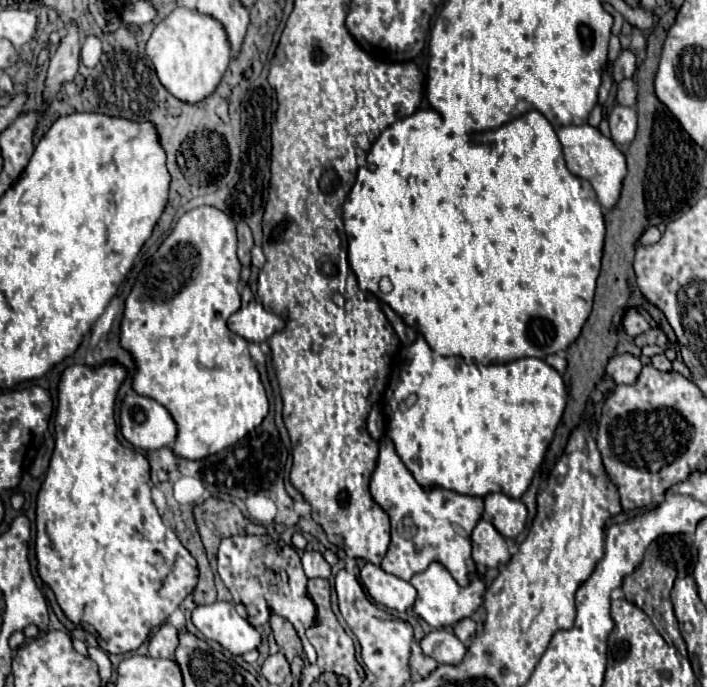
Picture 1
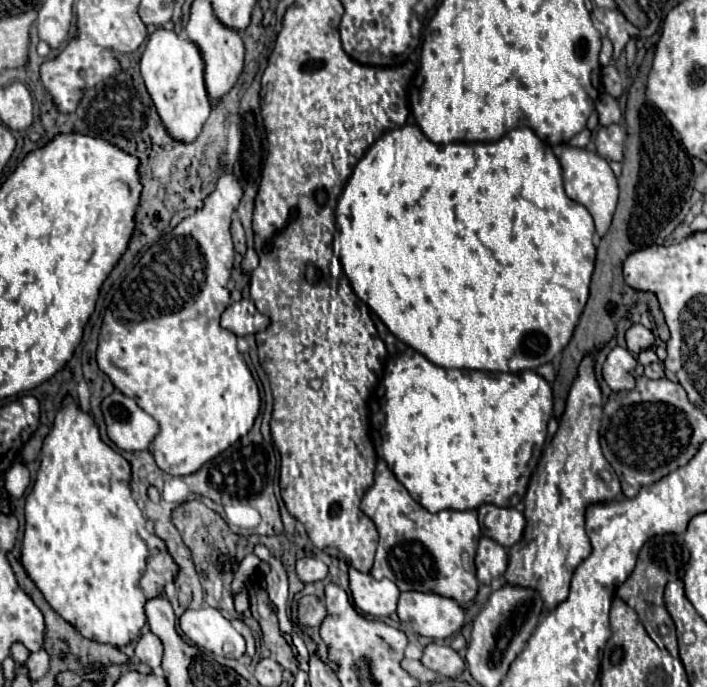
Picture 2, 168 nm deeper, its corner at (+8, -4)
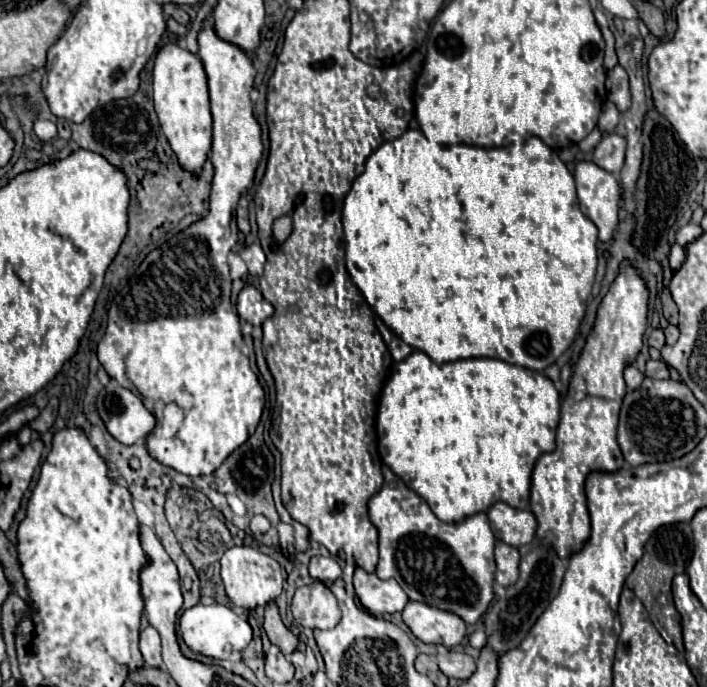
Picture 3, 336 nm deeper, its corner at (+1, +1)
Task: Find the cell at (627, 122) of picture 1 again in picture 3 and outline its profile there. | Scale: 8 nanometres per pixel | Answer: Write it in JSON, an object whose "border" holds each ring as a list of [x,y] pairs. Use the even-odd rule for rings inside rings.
{"border":[[[606,133],[594,149],[594,163],[610,173],[616,171],[620,173],[624,165],[624,153],[626,153],[626,139],[618,133]]]}

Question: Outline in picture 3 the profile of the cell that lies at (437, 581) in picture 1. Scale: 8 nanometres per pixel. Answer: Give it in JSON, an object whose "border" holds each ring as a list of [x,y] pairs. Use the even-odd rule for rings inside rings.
{"border":[[[408,601],[402,611],[404,623],[424,643],[458,645],[466,635],[466,623],[452,611],[430,607],[422,601]]]}

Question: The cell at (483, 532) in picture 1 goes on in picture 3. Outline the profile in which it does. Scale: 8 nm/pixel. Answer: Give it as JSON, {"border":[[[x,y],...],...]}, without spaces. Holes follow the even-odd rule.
{"border":[[[502,541],[496,543],[494,549],[494,557],[496,557],[496,583],[508,587],[512,583],[516,583],[516,575],[518,575],[518,565],[520,565],[520,553],[516,547],[506,545]]]}

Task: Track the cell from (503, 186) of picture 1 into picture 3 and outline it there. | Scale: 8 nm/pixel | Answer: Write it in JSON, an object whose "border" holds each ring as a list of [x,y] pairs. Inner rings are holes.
{"border":[[[408,129],[398,139],[382,143],[368,159],[362,175],[352,183],[342,209],[343,248],[346,269],[352,282],[362,291],[368,305],[384,319],[384,323],[408,345],[424,351],[434,363],[450,363],[470,357],[500,359],[532,371],[544,371],[556,363],[572,345],[580,321],[584,317],[596,277],[596,243],[598,227],[584,217],[576,199],[576,183],[566,163],[542,139],[528,137],[522,145],[506,147],[474,147],[474,145],[438,145],[430,143],[420,129]]]}

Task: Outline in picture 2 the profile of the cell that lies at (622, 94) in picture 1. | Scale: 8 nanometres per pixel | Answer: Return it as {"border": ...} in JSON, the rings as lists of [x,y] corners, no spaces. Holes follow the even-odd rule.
{"border":[[[603,94],[597,102],[595,102],[595,110],[599,114],[599,124],[601,126],[609,126],[609,124],[617,124],[621,120],[621,110],[619,104],[613,96]]]}

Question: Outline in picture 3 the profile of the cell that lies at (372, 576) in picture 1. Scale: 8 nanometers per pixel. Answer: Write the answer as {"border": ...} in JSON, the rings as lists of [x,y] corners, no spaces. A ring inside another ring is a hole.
{"border":[[[360,567],[354,573],[354,589],[362,607],[374,615],[402,611],[408,603],[408,595],[394,579],[382,581],[376,573],[366,573]]]}

